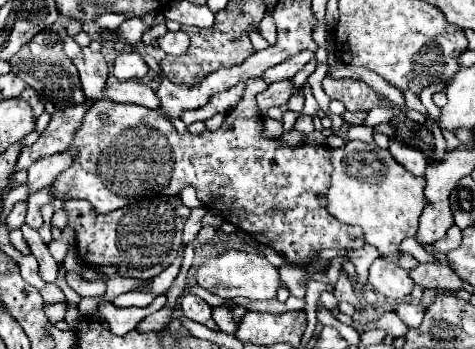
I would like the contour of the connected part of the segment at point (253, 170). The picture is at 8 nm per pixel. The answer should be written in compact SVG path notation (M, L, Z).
M258 76L248 79L246 86L248 90L245 90L240 104L230 114L226 114L222 128L218 132L206 130L200 136L194 136L190 132L180 136L172 122L166 120L160 110L148 110L136 104L120 106L110 100L92 102L82 120L82 126L76 130L74 140L68 148L74 154L74 162L54 180L52 196L58 200L82 198L88 200L94 206L94 210L98 210L98 214L106 214L124 208L126 202L132 202L136 198L180 194L182 188L192 184L198 188L198 198L204 202L206 208L220 210L226 216L226 220L238 224L238 228L254 236L256 242L284 254L290 264L314 258L316 252L322 248L362 246L364 238L358 226L342 224L326 212L326 190L330 186L332 150L328 146L316 148L310 144L290 148L282 146L278 140L264 140L260 122L262 118L256 108L256 95L266 90L268 82L264 82Z

